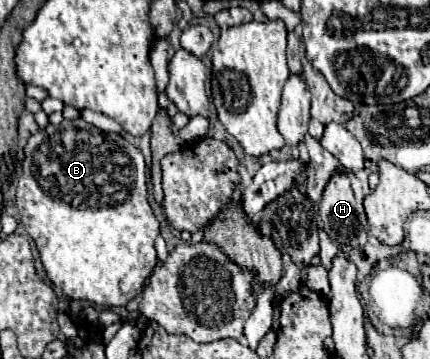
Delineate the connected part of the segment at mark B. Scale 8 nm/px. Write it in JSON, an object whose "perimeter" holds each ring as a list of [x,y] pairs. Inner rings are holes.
{"perimeter":[[[81,118],[77,120],[63,120],[59,126],[47,126],[45,130],[39,130],[37,134],[33,134],[25,146],[25,160],[23,160],[23,174],[19,178],[19,184],[17,184],[17,208],[19,208],[19,214],[21,214],[21,224],[27,228],[29,236],[33,238],[37,250],[39,250],[39,256],[41,256],[41,262],[43,262],[43,268],[47,272],[47,278],[63,290],[65,296],[73,298],[73,300],[87,300],[87,302],[93,302],[97,306],[107,306],[107,308],[113,308],[113,306],[125,306],[129,300],[133,300],[139,290],[143,288],[145,280],[149,278],[151,270],[155,268],[157,264],[157,252],[155,252],[155,238],[159,236],[159,222],[149,206],[149,200],[147,200],[147,180],[145,180],[145,158],[141,154],[139,148],[135,148],[131,142],[127,142],[121,134],[115,134],[115,132],[103,132],[87,122],[83,122]]]}

